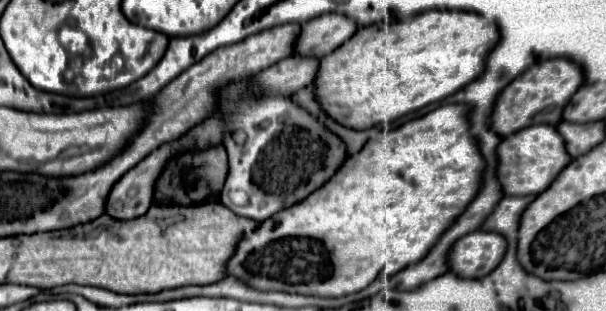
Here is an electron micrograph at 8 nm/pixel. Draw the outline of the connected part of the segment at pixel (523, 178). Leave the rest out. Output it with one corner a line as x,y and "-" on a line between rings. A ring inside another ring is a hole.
548,124
528,126
528,128
522,128
506,138
502,138
502,142
496,148
496,154
498,154
496,176
502,186
504,196
540,194
560,174
562,166
566,166
566,162
570,162
570,158
566,158
566,154
562,154
562,138
558,138
556,128
548,126

